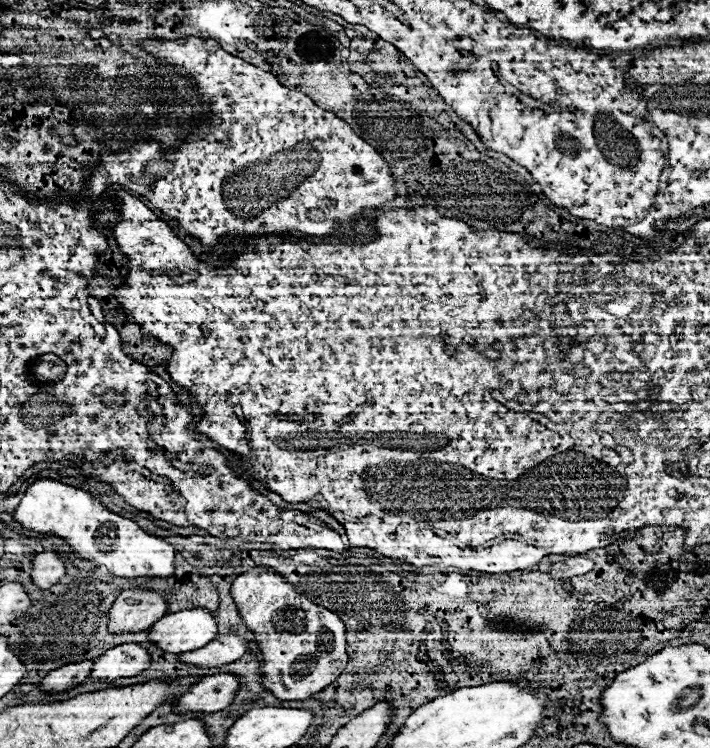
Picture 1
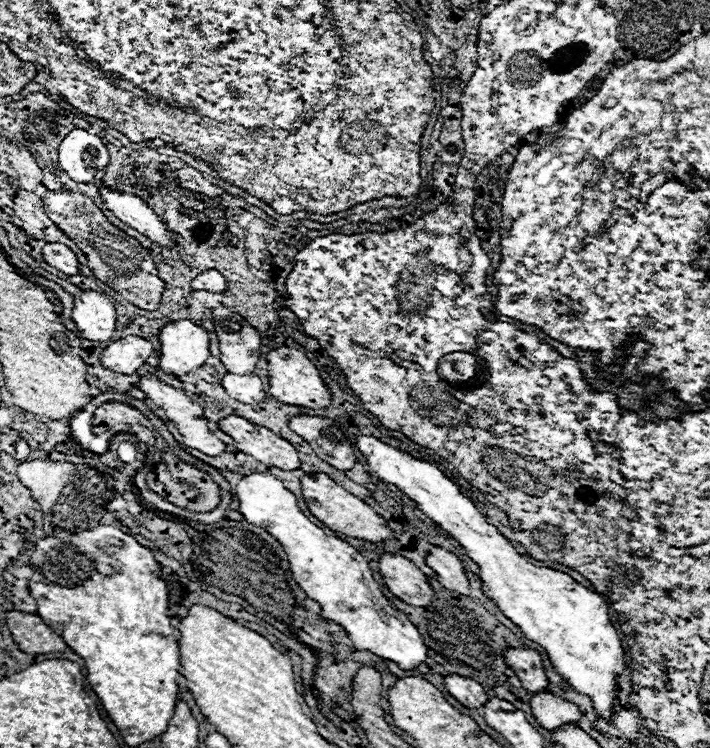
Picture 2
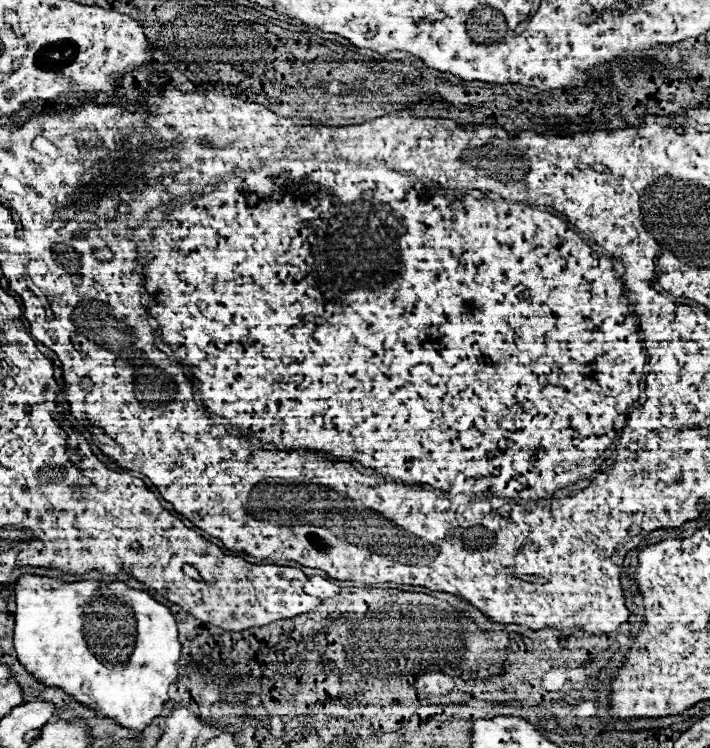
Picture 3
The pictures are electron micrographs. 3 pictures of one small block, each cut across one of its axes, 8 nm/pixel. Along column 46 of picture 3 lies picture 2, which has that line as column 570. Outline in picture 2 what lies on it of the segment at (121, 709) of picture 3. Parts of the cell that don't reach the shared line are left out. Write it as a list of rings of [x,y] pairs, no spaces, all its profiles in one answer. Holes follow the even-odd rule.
[[[358,434],[354,446],[364,454],[372,474],[382,482],[398,486],[398,490],[412,498],[428,518],[466,548],[470,560],[478,564],[482,592],[522,630],[528,640],[546,650],[554,670],[576,692],[582,692],[592,700],[596,714],[606,720],[614,718],[614,702],[618,698],[616,676],[626,668],[626,660],[622,640],[610,622],[608,604],[602,596],[584,588],[564,572],[530,564],[526,556],[518,554],[516,548],[486,522],[478,508],[434,464],[396,450],[374,436]]]

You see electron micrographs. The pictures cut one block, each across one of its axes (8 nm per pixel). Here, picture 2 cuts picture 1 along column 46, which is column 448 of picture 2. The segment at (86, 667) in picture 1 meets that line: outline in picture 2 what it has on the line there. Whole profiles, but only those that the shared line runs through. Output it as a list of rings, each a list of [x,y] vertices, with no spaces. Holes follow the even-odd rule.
[[[458,674],[444,676],[444,686],[466,708],[482,708],[482,704],[488,700],[484,688],[476,680],[470,680],[466,676]]]

